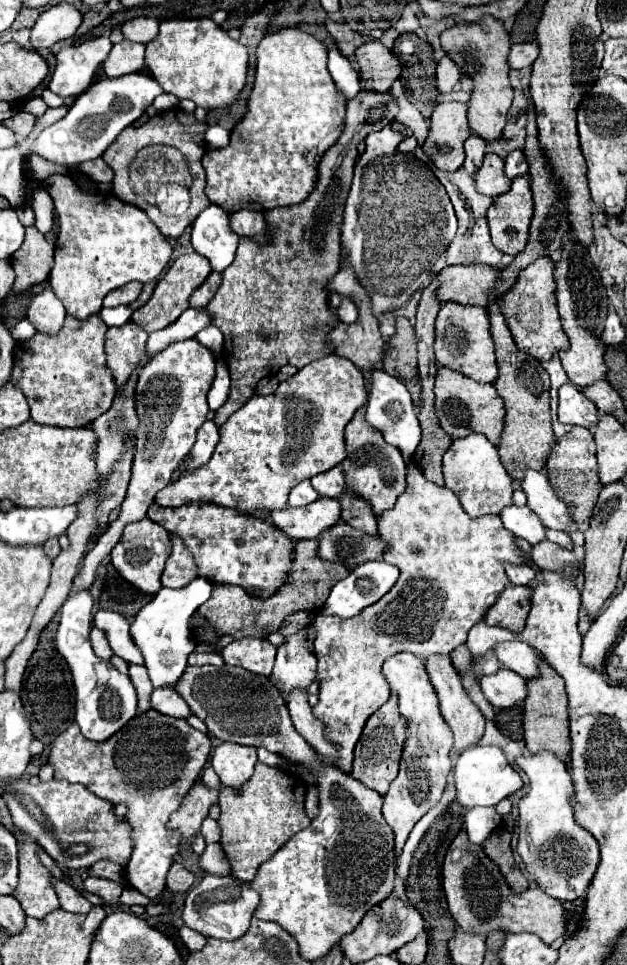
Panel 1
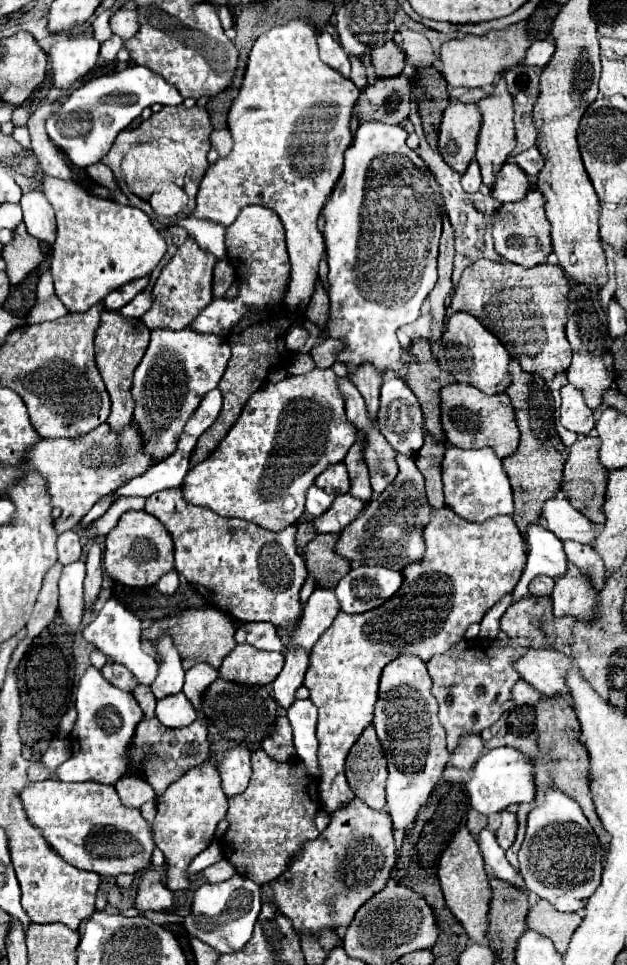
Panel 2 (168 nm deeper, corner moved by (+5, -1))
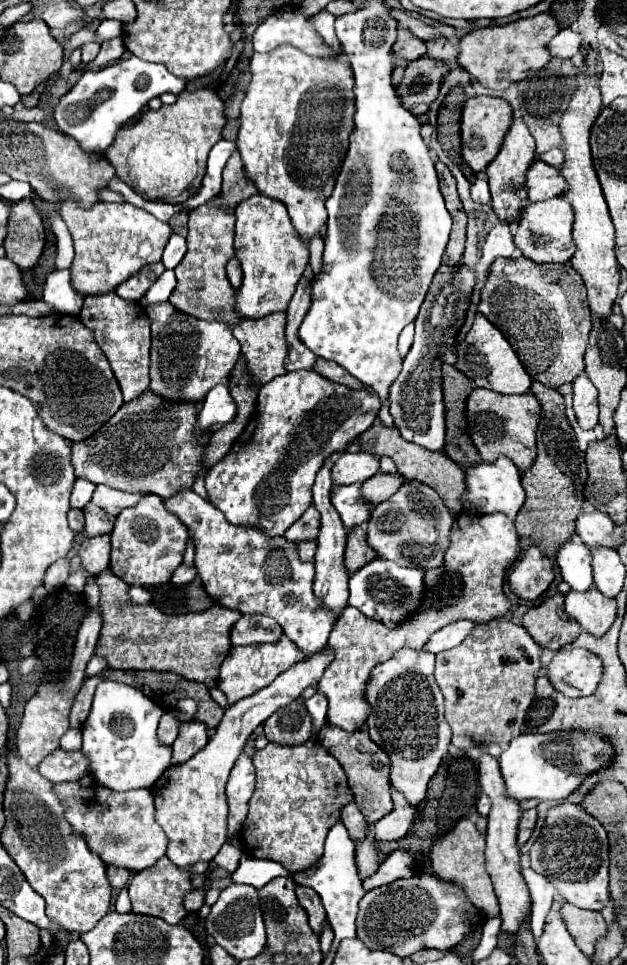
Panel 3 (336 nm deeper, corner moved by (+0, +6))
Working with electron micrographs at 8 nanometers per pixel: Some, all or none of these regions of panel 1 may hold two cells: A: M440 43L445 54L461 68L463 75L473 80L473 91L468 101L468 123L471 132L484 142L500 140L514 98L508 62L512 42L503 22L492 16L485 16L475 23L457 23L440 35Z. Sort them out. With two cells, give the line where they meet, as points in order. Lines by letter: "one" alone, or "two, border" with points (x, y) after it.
A: one

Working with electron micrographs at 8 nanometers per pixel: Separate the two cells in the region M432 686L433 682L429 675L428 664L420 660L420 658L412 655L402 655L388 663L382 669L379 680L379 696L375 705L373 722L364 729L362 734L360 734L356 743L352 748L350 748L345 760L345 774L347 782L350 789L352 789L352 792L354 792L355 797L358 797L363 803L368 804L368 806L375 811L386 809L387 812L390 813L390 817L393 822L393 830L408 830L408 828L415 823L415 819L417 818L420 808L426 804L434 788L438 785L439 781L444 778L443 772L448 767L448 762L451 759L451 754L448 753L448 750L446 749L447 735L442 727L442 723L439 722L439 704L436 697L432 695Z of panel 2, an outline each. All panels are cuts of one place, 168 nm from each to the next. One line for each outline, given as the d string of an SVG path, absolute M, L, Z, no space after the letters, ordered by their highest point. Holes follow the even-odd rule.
M399 656L382 669L372 724L387 761L389 775L385 785L385 807L390 813L393 830L408 830L415 823L420 808L426 804L434 788L444 778L443 772L451 759L451 754L446 749L447 735L439 722L439 704L432 695L432 686L428 664L416 656Z
M373 724L364 729L350 748L345 760L345 774L355 797L375 811L386 809L385 785L389 773Z

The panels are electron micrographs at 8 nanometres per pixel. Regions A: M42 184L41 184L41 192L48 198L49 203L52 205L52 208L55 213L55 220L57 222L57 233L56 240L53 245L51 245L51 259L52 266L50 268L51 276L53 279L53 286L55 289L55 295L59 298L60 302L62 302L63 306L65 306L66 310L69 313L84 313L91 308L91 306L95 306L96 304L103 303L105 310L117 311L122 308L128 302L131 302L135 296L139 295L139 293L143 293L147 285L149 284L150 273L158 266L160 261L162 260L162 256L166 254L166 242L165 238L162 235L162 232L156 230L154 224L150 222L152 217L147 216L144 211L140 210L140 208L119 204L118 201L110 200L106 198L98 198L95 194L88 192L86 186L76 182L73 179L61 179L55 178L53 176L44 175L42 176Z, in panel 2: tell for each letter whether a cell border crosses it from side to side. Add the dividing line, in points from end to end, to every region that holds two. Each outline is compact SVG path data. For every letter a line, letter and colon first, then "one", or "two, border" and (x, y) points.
A: two, border (148, 277), (145, 275), (123, 283), (114, 289), (103, 302)

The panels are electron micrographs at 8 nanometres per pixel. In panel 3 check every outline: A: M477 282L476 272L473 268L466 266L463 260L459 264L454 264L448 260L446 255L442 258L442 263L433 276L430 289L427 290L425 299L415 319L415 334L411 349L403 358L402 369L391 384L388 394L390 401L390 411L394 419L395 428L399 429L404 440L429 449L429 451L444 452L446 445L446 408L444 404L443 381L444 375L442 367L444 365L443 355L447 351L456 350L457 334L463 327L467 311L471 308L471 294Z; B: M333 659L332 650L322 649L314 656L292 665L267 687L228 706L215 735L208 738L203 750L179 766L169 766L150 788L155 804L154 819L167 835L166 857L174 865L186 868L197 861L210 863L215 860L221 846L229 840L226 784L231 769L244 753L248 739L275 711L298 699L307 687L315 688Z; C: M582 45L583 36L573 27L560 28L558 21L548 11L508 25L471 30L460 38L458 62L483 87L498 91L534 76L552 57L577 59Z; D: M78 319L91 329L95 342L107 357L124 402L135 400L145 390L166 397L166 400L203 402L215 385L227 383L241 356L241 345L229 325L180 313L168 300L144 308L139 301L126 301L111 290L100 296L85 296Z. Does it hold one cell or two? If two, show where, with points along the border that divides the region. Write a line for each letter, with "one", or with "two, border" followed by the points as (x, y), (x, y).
A: one
B: one
C: two, border (560, 28), (547, 43), (548, 51), (552, 56)
D: two, border (145, 308), (144, 310), (149, 319), (151, 337), (148, 389)

